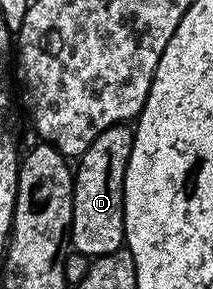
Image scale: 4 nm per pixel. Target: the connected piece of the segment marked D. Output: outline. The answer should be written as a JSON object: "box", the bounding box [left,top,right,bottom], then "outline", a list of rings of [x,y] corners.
{"box":[69,123,134,257],"outline":[[[129,123],[113,124],[111,128],[104,130],[95,138],[92,146],[88,146],[88,150],[77,161],[69,243],[73,251],[79,252],[84,257],[107,256],[123,247],[126,239],[124,234],[124,174],[128,170],[128,158],[132,154],[133,141],[134,129]]]}

